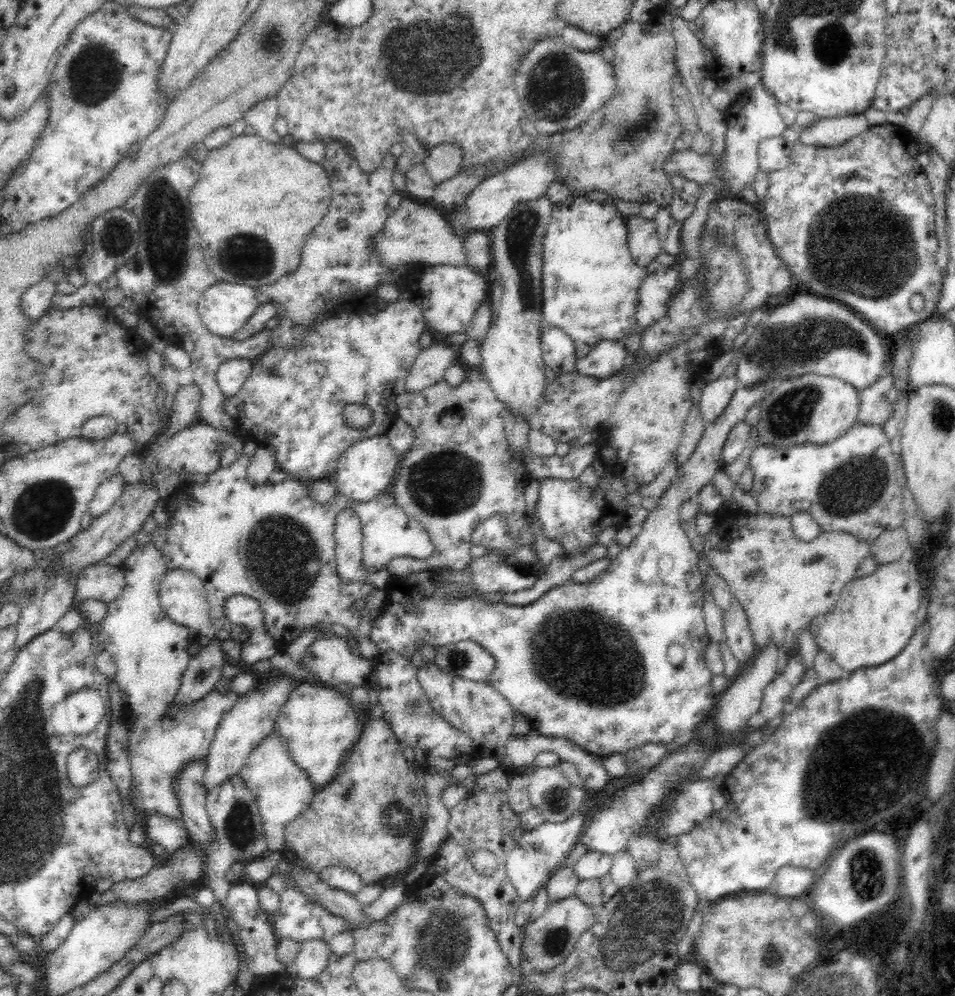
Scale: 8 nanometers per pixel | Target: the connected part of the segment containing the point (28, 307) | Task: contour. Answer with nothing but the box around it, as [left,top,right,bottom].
[20,279,58,322]

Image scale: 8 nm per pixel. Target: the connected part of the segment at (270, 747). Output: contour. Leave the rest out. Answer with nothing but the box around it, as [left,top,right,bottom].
[239,732,314,852]

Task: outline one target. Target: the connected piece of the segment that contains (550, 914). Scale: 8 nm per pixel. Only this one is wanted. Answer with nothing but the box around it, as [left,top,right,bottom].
[522,895,597,972]

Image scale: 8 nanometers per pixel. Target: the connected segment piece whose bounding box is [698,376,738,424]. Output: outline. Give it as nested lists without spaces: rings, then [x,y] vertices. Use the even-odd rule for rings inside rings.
[[[725,376],[704,384],[698,405],[707,424],[716,420],[722,414],[733,396],[733,391],[737,387],[738,384],[735,377],[728,378]]]

